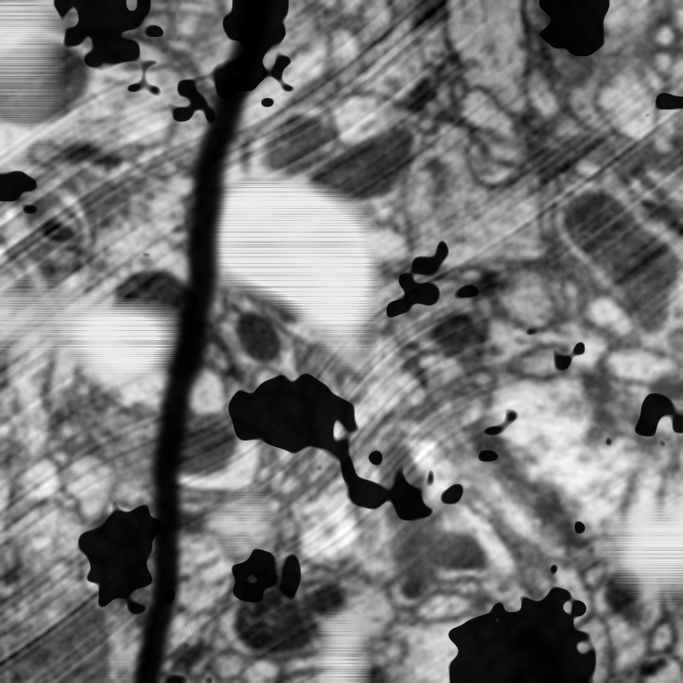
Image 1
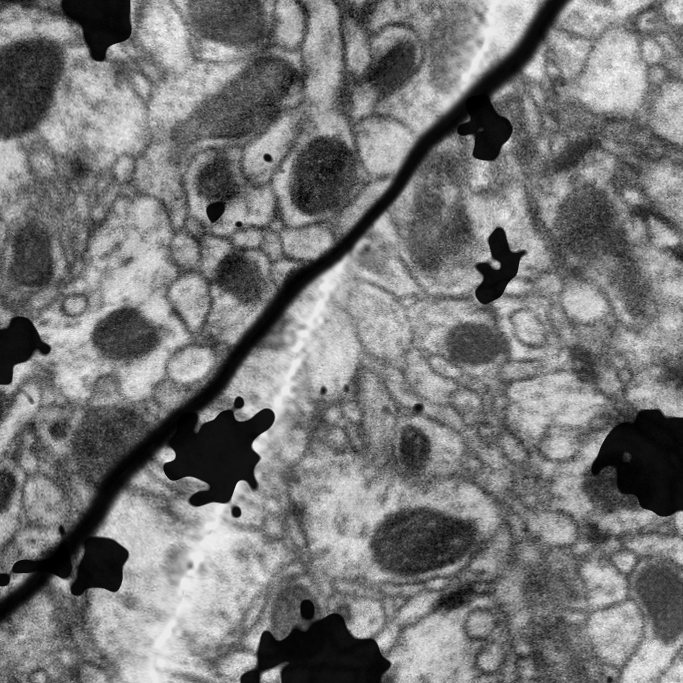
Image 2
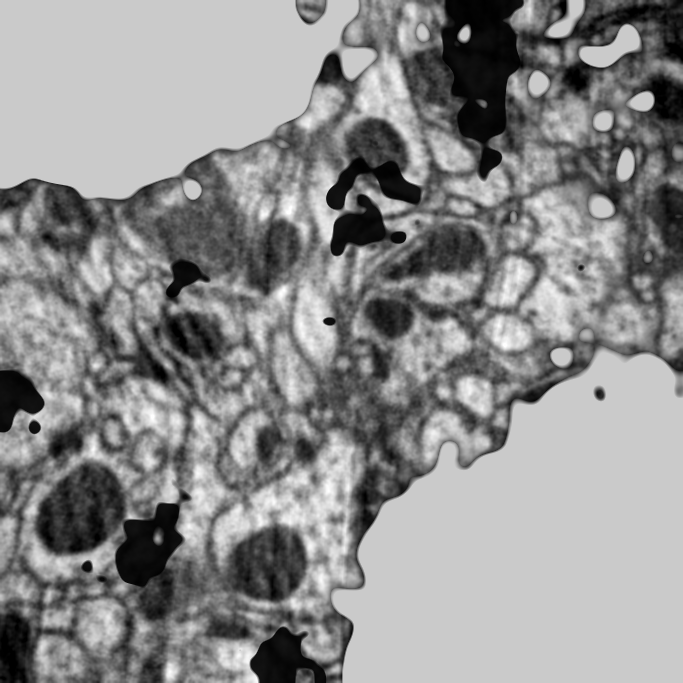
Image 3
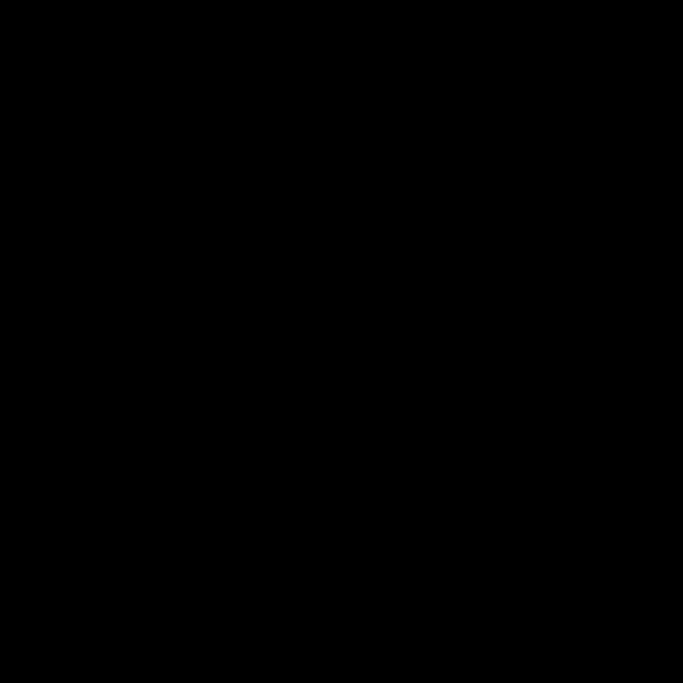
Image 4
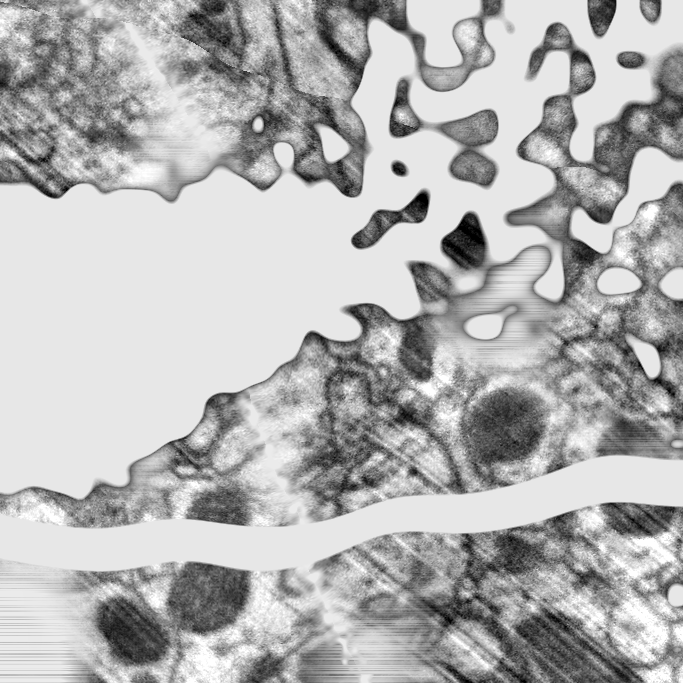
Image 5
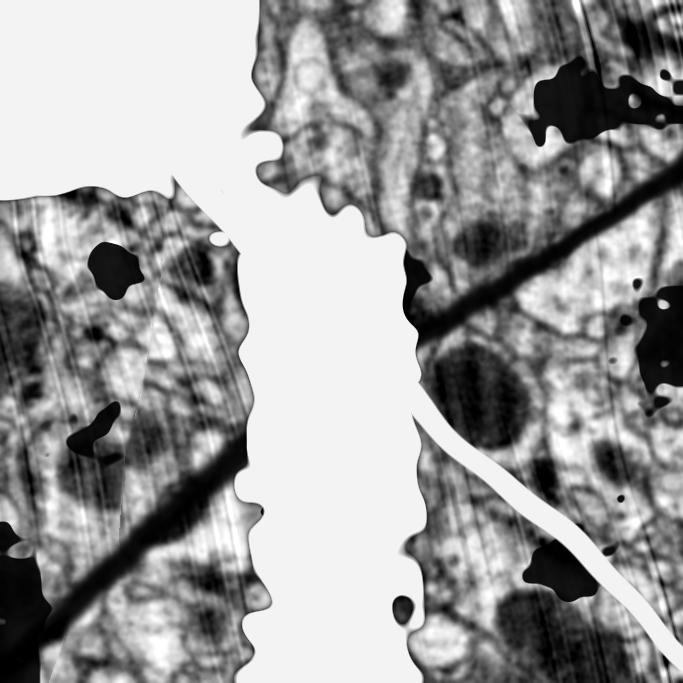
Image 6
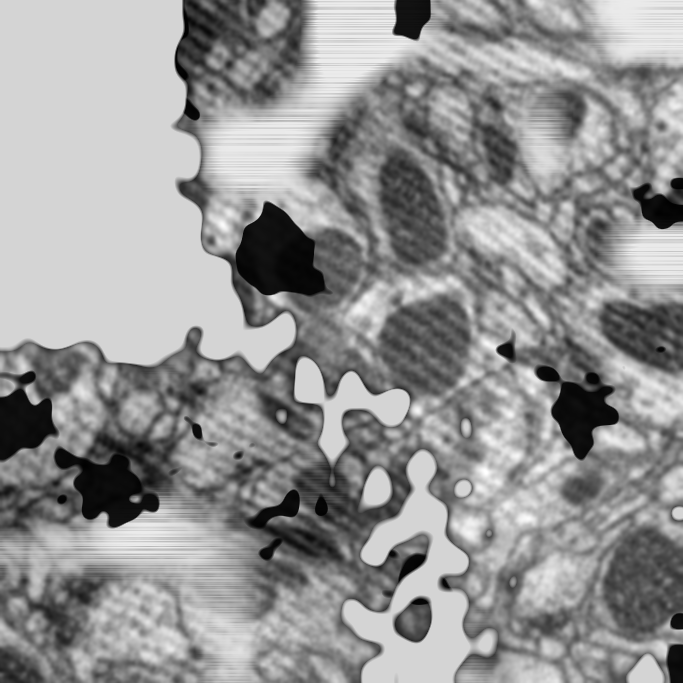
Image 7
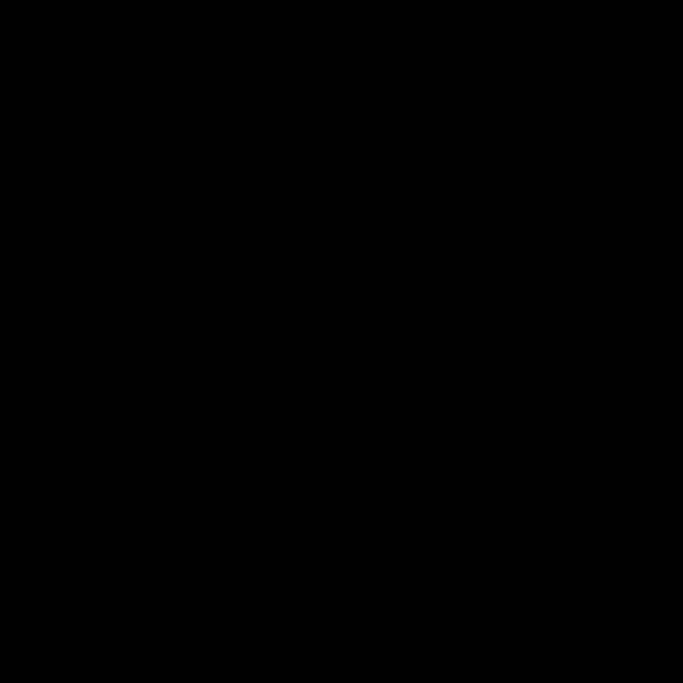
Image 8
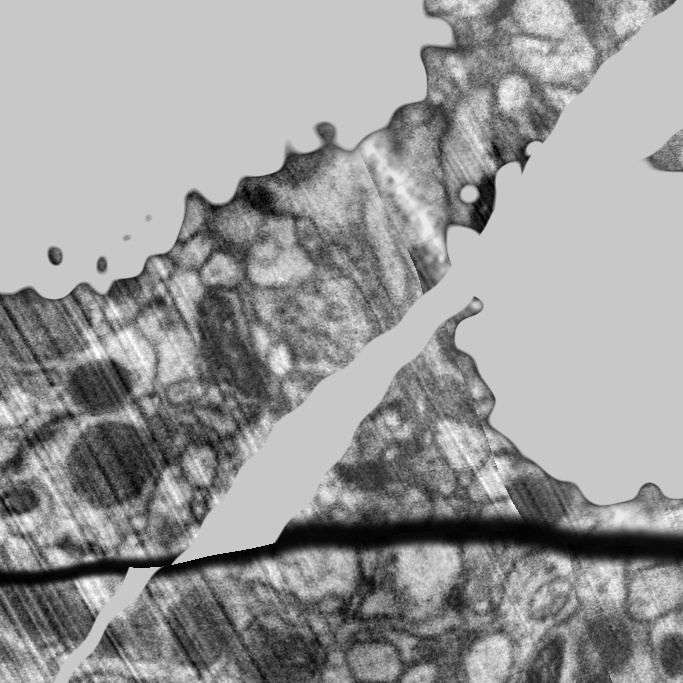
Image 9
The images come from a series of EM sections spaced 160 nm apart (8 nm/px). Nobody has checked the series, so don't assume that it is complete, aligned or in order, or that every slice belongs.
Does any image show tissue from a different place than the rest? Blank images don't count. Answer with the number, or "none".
7

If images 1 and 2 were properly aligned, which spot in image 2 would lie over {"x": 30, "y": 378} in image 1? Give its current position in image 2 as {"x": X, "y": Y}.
{"x": 0, "y": 396}

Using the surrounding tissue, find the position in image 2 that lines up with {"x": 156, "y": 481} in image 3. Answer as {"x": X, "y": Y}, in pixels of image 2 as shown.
{"x": 549, "y": 459}

